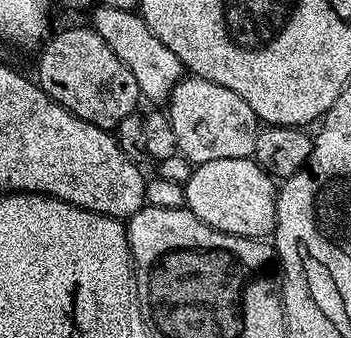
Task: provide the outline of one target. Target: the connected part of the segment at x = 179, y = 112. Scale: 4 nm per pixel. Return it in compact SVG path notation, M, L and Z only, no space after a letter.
M193 75L176 83L166 101L166 115L170 126L174 126L177 153L185 156L193 166L218 158L249 159L262 127L254 110L250 110L234 90L226 90L226 86Z

